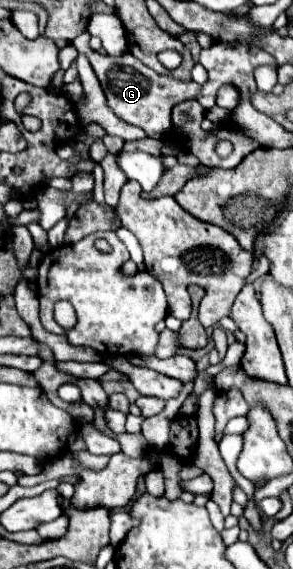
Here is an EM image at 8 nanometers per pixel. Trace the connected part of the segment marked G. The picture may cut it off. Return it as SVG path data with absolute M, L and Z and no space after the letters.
M81 33L73 45L77 47L79 53L85 53L95 69L95 75L103 87L103 93L107 97L107 105L109 109L113 109L113 113L131 123L141 127L143 131L147 131L149 137L153 139L167 139L171 137L171 111L177 103L183 103L187 99L193 99L201 85L193 83L193 81L177 81L175 77L165 77L155 73L153 69L149 69L147 65L143 65L137 57L133 57L131 53L119 55L119 57L111 57L107 53L99 53L93 51L89 47L89 33Z

